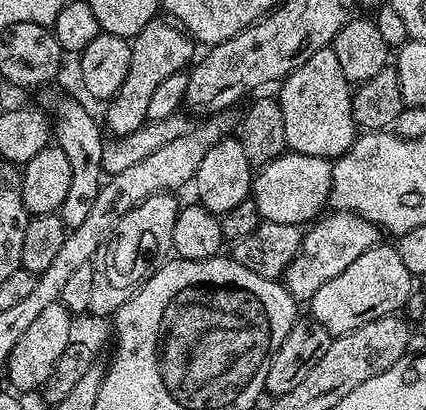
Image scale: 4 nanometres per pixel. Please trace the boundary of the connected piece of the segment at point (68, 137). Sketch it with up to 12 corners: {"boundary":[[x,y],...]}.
{"boundary":[[62,96],[52,136],[72,162],[60,215],[84,223],[104,183],[104,128],[78,100]]}

